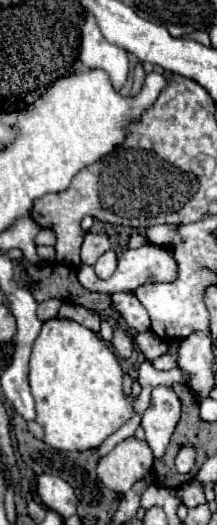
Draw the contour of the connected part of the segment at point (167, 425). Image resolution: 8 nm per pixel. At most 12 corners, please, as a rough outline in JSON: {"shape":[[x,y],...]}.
{"shape":[[154,387],[142,415],[154,459],[164,455],[178,419],[172,387]]}

